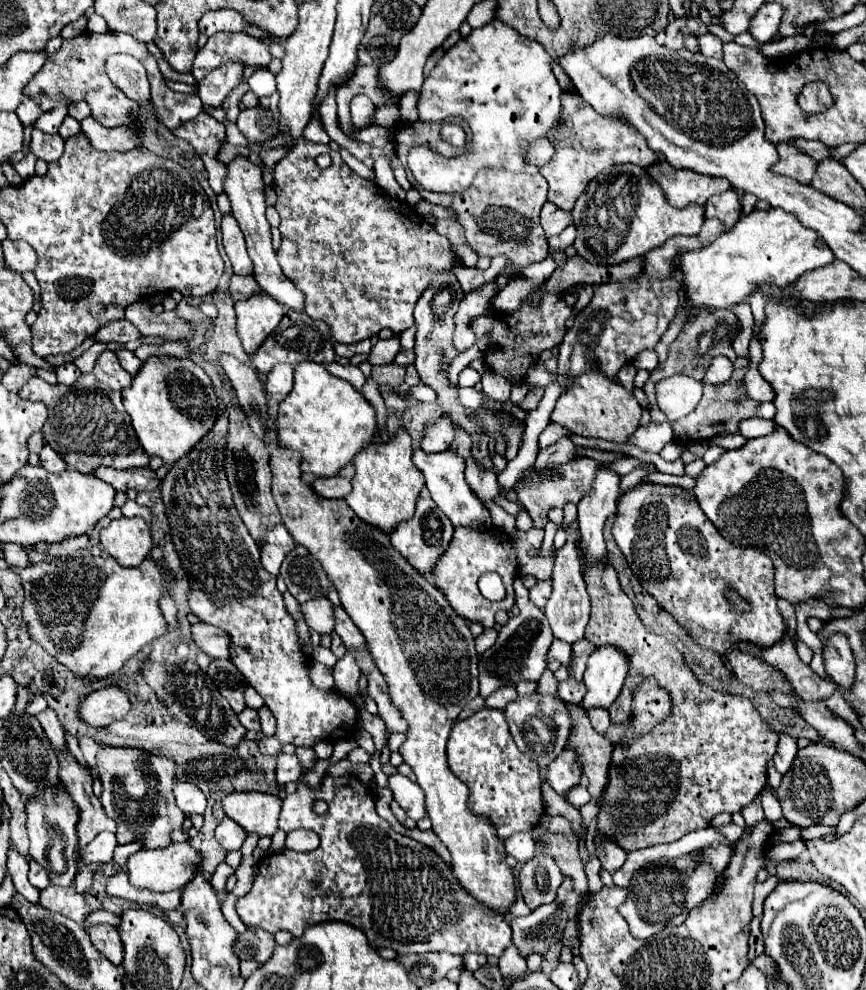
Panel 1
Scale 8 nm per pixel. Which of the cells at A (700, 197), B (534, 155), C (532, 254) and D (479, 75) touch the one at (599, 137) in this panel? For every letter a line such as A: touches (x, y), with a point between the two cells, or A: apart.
A: touches (654, 162)
B: touches (554, 151)
C: touches (547, 184)
D: touches (558, 114)

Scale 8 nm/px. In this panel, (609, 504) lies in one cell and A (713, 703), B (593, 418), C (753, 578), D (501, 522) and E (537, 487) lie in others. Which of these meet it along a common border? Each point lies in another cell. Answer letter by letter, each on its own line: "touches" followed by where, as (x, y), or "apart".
A: touches (596, 563)
B: apart
C: touches (617, 503)
D: apart
E: touches (590, 484)

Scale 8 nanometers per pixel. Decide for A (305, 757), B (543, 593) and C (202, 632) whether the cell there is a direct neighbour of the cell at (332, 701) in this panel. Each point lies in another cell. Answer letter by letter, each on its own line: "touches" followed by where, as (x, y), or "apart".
A: touches (304, 746)
B: apart
C: touches (223, 632)

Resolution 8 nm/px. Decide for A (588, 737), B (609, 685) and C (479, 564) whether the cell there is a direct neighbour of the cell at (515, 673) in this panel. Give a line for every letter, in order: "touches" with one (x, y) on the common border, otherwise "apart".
A: apart
B: apart
C: touches (513, 588)

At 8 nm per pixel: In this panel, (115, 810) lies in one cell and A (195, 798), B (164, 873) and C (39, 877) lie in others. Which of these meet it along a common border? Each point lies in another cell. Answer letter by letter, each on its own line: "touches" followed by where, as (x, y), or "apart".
A: touches (175, 799)
B: touches (157, 848)
C: apart

